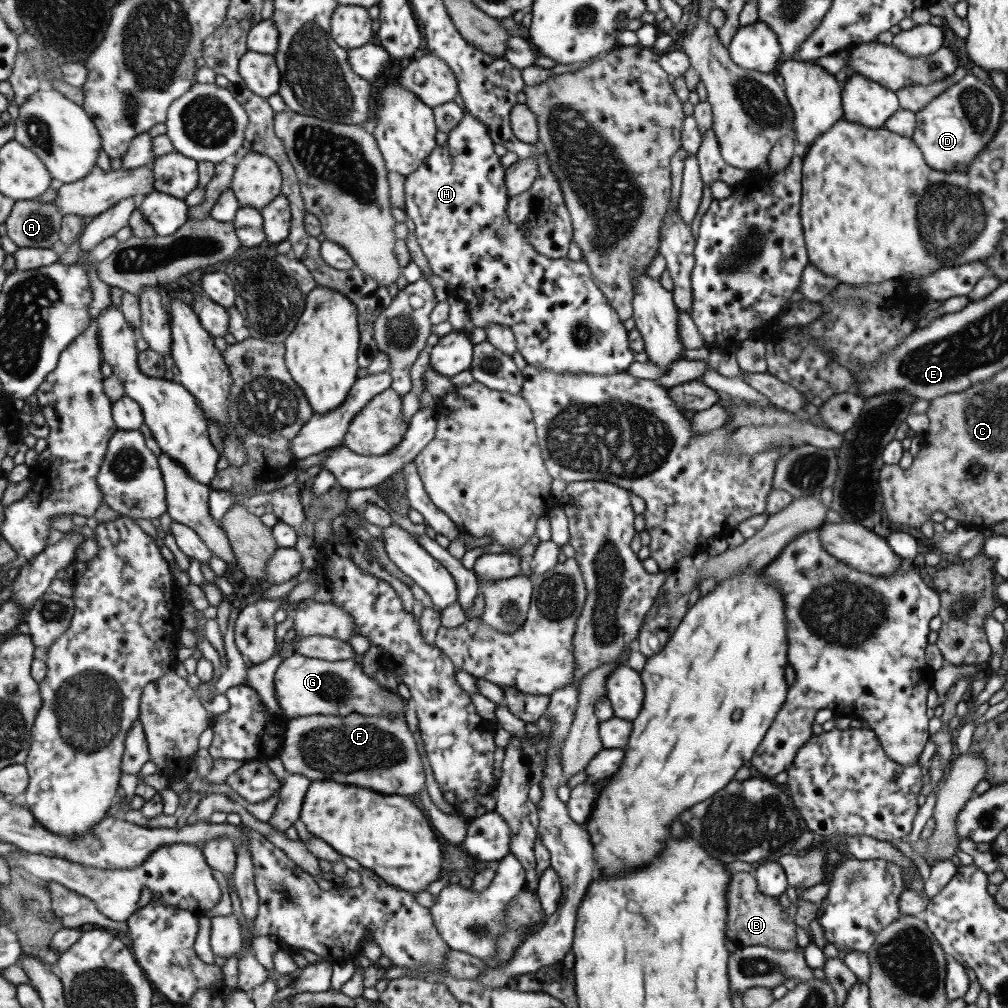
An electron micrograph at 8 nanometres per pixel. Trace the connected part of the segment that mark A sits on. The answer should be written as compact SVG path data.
M39 199L18 200L7 219L7 234L20 248L57 248L61 244L62 223L66 221L62 210L55 203Z

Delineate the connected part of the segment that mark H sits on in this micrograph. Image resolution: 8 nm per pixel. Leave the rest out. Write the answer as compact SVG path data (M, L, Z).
M465 112L461 117L459 124L455 129L451 129L447 133L447 138L443 145L437 145L427 155L427 158L411 174L404 178L404 214L413 222L414 237L421 252L425 255L428 267L432 274L440 276L454 285L454 294L463 299L466 306L466 318L471 321L471 325L475 328L482 328L491 325L499 324L509 327L515 337L515 347L517 352L523 357L527 365L537 369L545 369L557 374L595 374L599 376L615 374L628 370L628 367L633 364L633 351L627 345L627 334L623 328L623 324L619 321L617 313L609 306L602 292L595 286L592 281L591 273L587 263L582 259L571 261L567 257L562 259L551 259L539 254L524 238L523 231L519 228L519 223L510 222L506 217L506 204L508 197L506 196L506 185L504 184L505 169L499 164L499 158L493 151L493 142L487 133L487 127L479 122L477 118Z

